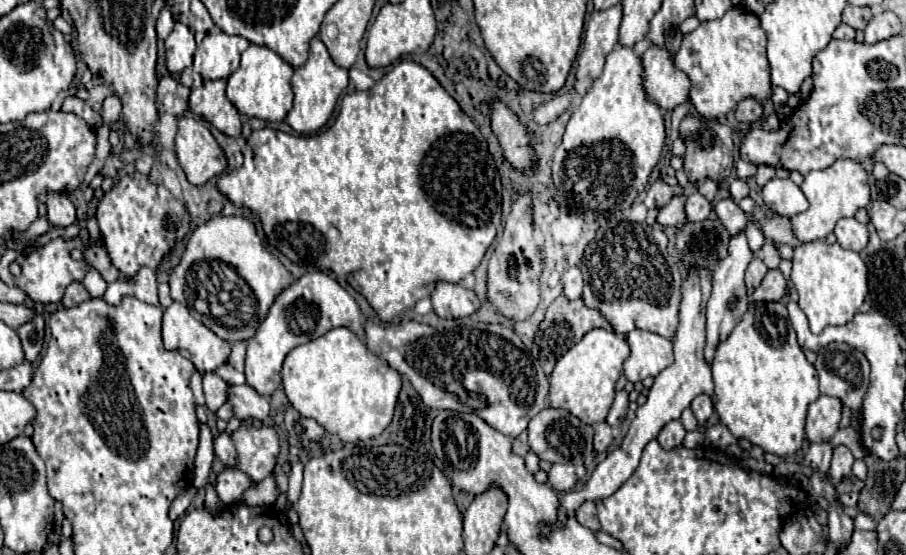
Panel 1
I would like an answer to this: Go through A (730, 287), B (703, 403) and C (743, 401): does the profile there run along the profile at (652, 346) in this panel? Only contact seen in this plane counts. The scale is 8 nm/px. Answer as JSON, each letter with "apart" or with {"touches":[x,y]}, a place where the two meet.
{"A":"apart","B":"apart","C":"apart"}

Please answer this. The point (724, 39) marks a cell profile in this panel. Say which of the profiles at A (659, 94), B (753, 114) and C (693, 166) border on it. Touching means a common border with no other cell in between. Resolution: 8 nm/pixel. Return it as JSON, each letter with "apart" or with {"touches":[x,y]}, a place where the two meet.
{"A":{"touches":[685,75]},"B":{"touches":[747,97]},"C":{"touches":[708,118]}}

